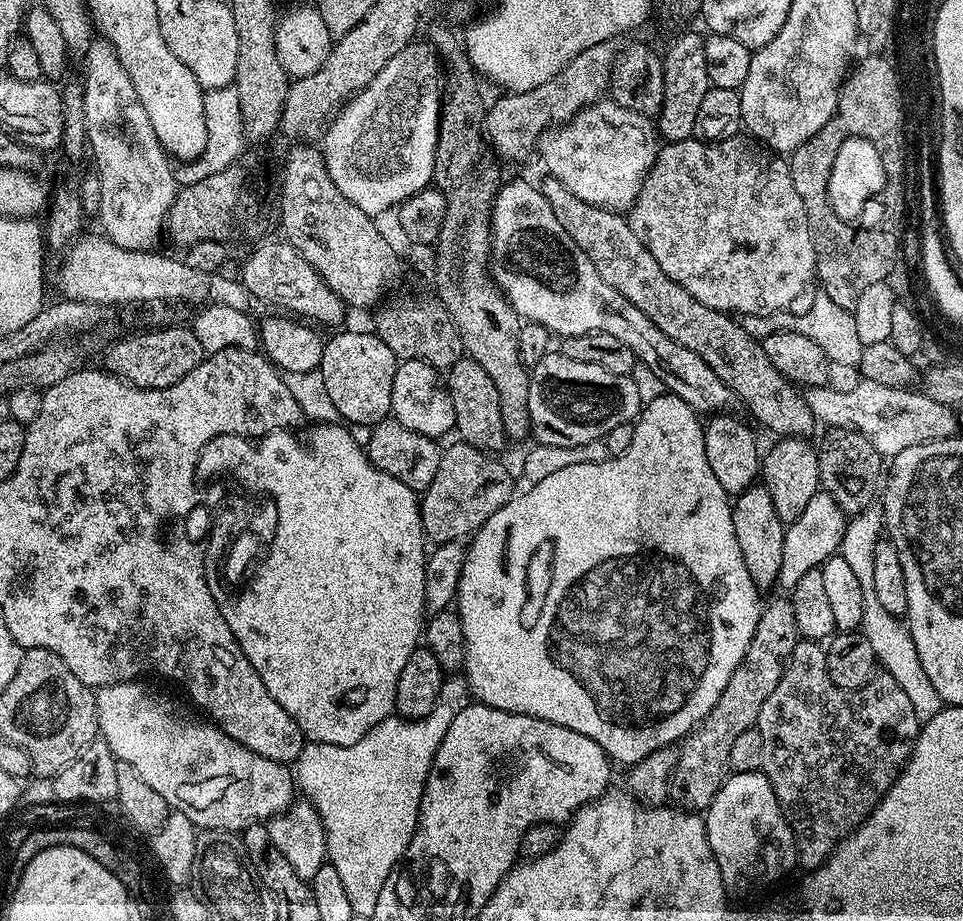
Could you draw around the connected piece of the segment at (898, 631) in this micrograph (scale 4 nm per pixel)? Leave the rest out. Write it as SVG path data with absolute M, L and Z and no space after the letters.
M873 502L866 510L855 513L844 525L844 537L840 543L838 554L846 558L846 563L854 570L858 582L862 582L862 622L859 631L863 632L866 642L874 649L877 665L902 686L906 698L910 698L914 706L914 714L918 714L921 722L934 718L946 706L940 699L938 690L930 683L926 669L918 659L918 650L914 646L914 638L908 632L907 623L901 617L890 614L878 597L874 594L874 546L882 539L884 527L884 510L879 503Z

